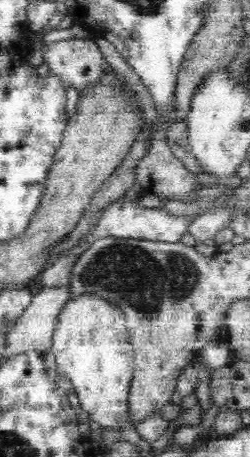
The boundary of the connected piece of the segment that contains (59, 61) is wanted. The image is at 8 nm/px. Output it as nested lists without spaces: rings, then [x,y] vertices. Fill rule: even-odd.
[[[72,38],[47,44],[44,47],[44,63],[50,75],[61,80],[64,87],[82,91],[91,82],[96,82],[110,65],[93,41],[87,38]]]

